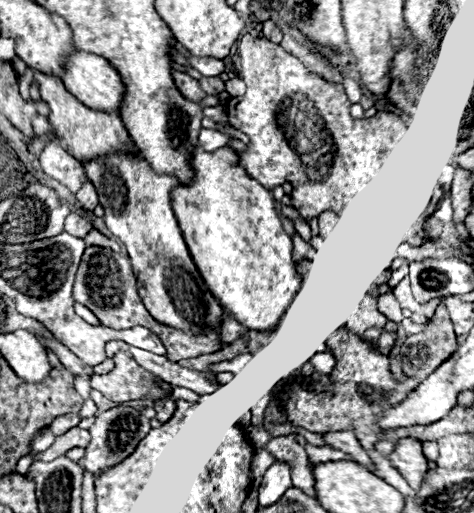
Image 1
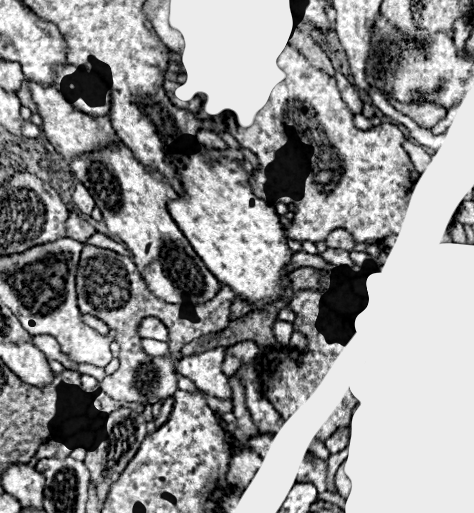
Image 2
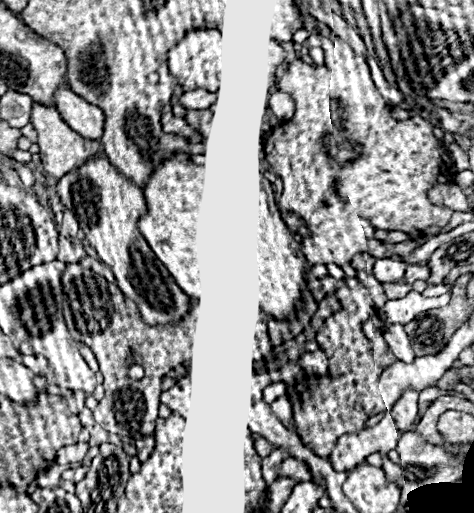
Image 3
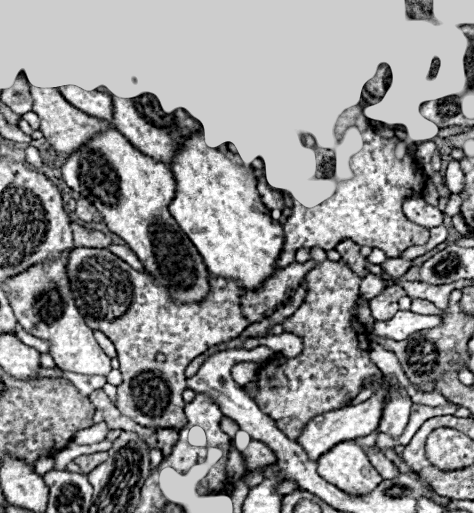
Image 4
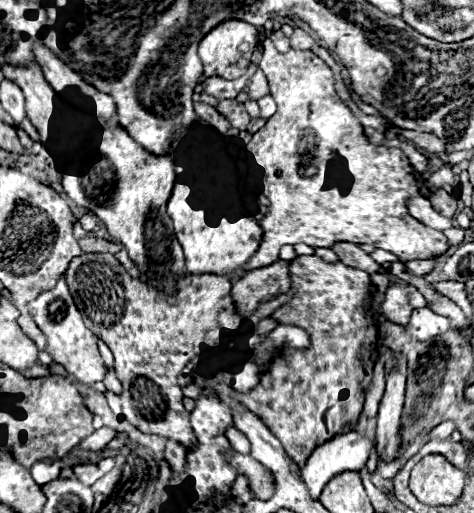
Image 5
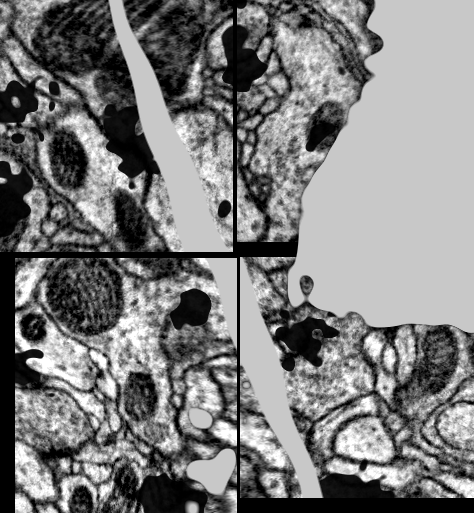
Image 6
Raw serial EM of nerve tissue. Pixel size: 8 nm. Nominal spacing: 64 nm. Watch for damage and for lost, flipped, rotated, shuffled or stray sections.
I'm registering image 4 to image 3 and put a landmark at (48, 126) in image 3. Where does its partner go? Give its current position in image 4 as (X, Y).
(54, 109)

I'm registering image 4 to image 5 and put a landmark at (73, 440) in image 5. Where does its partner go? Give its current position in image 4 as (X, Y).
(72, 432)

